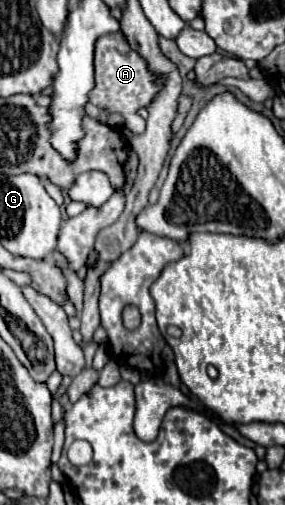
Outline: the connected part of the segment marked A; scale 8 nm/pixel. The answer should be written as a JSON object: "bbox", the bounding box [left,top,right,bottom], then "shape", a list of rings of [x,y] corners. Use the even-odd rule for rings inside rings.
{"bbox":[90,32,162,134],"shape":[[[110,32],[98,38],[96,54],[94,54],[94,78],[96,86],[90,92],[90,102],[108,114],[118,112],[124,116],[126,126],[132,134],[142,134],[146,128],[144,118],[138,114],[140,108],[148,108],[150,102],[158,96],[162,86],[156,82],[158,74],[148,68],[148,62],[128,44],[122,32]]]}

